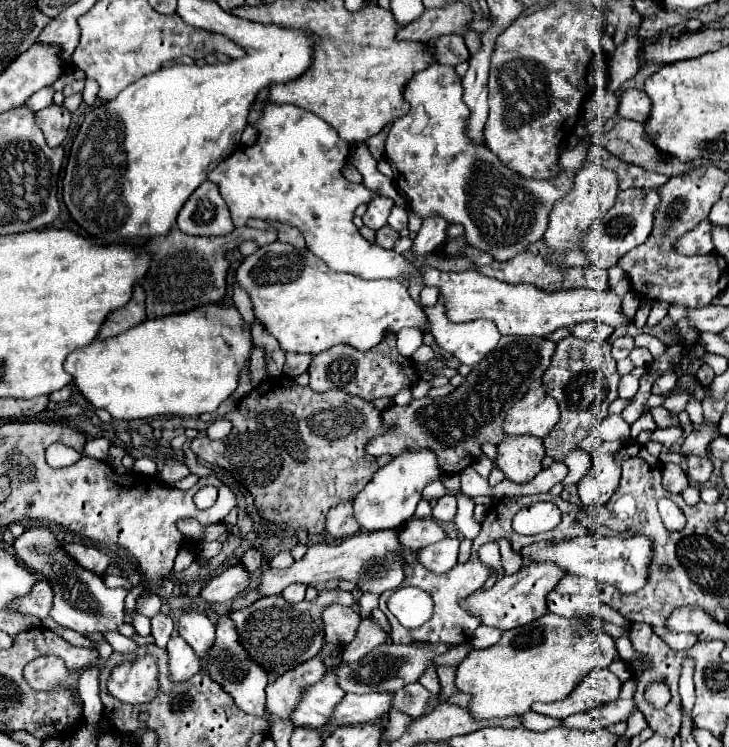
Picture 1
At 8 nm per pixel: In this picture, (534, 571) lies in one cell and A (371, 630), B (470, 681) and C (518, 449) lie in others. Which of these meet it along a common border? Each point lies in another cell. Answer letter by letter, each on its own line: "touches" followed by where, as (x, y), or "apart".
A: apart
B: touches (526, 623)
C: apart

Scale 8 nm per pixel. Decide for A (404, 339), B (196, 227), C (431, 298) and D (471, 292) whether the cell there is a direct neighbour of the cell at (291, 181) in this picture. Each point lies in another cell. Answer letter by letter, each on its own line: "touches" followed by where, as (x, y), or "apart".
A: apart
B: touches (223, 200)
C: touches (419, 294)
D: touches (420, 272)

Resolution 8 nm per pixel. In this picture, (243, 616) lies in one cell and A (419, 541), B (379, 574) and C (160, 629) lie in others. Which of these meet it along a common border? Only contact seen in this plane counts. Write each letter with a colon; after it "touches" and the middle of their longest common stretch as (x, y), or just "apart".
A: apart
B: touches (270, 595)
C: apart

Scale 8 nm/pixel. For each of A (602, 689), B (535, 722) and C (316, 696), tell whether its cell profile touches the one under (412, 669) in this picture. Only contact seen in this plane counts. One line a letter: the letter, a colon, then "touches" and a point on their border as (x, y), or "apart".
A: apart
B: apart
C: touches (337, 682)

